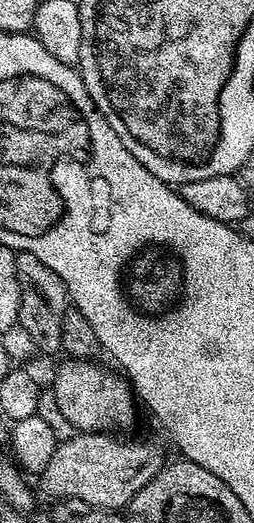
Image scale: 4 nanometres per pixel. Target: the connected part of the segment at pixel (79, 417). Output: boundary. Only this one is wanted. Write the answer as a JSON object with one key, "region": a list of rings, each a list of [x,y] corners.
{"region":[[[66,359],[63,365],[54,373],[54,391],[52,398],[57,402],[63,418],[70,427],[84,433],[114,433],[126,431],[134,421],[134,405],[136,397],[129,384],[117,372],[109,373],[104,366],[90,359]]]}

